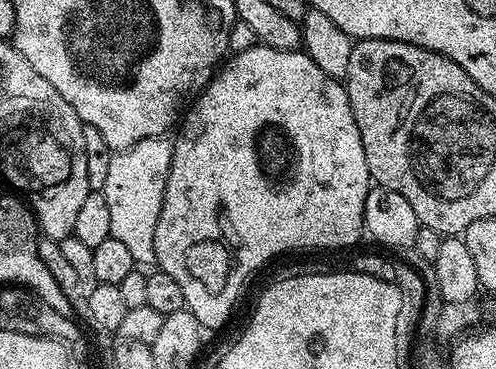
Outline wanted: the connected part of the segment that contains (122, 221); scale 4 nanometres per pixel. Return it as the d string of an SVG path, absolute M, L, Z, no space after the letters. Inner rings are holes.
M166 136L146 137L133 147L112 152L109 175L105 187L105 203L109 203L109 227L111 236L121 239L133 255L136 266L155 265L153 235L157 219L161 215L161 203L165 199L165 187L169 179L169 167L173 163L174 144Z

